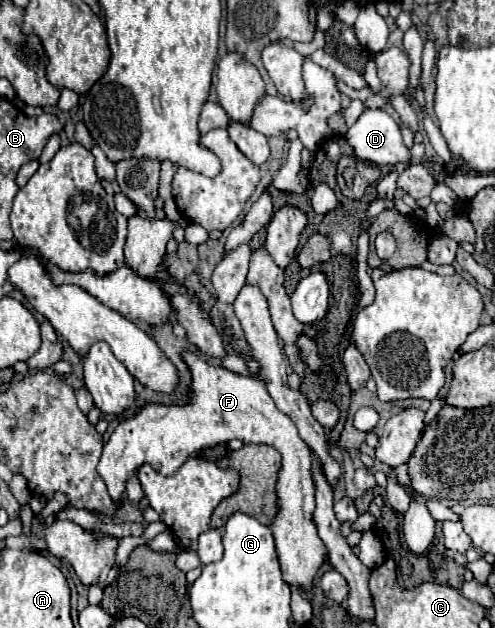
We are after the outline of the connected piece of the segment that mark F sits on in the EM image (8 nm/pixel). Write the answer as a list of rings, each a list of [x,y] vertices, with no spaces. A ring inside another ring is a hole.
[[[183,351],[181,357],[191,371],[189,401],[183,405],[145,403],[139,413],[117,425],[103,447],[97,471],[103,477],[111,499],[115,499],[117,503],[121,501],[121,497],[125,495],[125,481],[143,463],[149,463],[161,475],[173,475],[191,453],[227,443],[231,439],[275,447],[281,453],[283,463],[275,487],[279,511],[271,523],[271,533],[275,537],[285,583],[297,587],[303,599],[311,601],[313,579],[325,563],[327,547],[319,539],[317,525],[313,521],[315,481],[311,471],[309,445],[299,437],[299,431],[291,417],[275,407],[261,379],[245,377],[221,365],[213,365],[193,351]]]

